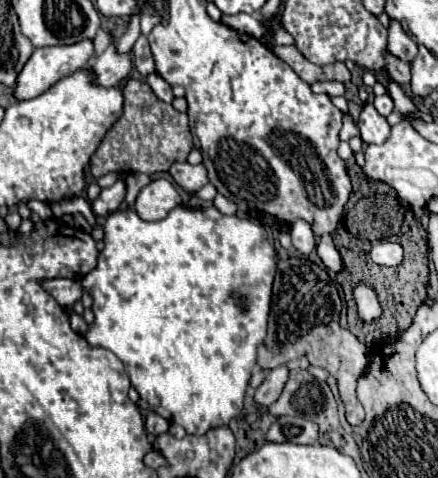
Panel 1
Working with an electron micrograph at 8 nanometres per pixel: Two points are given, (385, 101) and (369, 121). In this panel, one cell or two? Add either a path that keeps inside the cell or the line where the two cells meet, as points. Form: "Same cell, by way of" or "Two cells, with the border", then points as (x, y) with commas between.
Two cells, with the border (371, 100), (372, 104), (375, 106), (375, 109), (377, 109), (377, 111), (381, 115), (383, 115), (383, 117), (387, 118)

